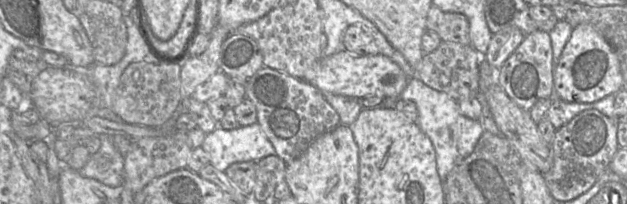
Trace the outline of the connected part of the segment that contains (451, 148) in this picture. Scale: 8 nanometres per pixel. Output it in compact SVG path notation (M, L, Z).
M417 78L409 79L399 98L415 103L418 110L416 124L428 136L434 146L437 172L443 183L454 166L473 152L485 129L479 120L472 120L462 115L456 100L446 93L428 87Z

